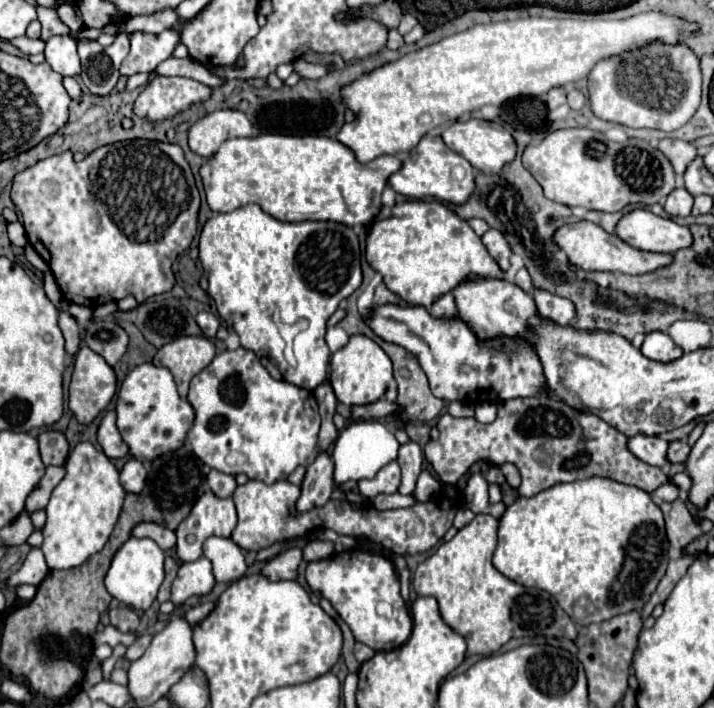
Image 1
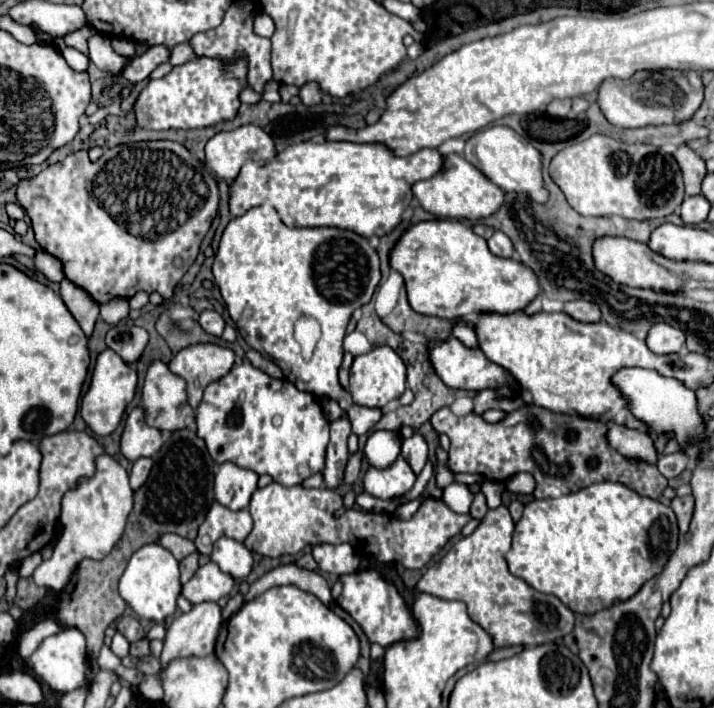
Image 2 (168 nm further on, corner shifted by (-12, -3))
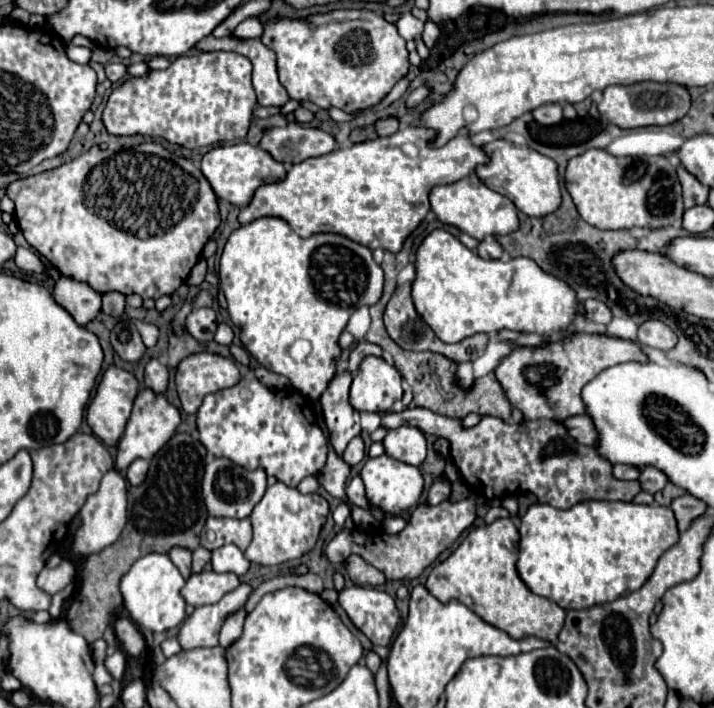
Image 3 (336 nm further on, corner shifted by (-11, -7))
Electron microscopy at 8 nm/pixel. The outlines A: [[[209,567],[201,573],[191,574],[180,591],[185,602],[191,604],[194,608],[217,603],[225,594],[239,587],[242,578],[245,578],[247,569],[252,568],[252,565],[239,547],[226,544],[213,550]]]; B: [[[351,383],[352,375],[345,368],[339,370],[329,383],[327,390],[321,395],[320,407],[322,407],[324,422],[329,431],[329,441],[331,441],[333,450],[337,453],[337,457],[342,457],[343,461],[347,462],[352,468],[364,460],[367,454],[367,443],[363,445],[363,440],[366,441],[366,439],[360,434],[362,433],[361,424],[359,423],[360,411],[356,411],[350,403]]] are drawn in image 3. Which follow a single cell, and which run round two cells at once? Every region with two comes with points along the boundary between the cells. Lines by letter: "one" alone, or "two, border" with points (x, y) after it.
A: two, border (210, 567), (216, 572), (230, 572), (242, 577)
B: two, border (360, 434), (357, 434), (346, 445), (342, 456)

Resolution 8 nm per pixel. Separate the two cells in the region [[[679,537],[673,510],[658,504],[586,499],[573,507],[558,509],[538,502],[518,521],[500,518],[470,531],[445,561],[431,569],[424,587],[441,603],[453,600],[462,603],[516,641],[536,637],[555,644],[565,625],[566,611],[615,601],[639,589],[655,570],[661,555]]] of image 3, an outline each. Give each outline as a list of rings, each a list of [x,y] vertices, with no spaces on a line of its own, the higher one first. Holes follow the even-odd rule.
[[[586,499],[567,509],[538,502],[518,518],[517,524],[520,539],[516,569],[519,578],[535,595],[554,601],[566,611],[583,610],[615,601],[639,589],[655,570],[661,555],[675,545],[680,537],[670,507],[640,505],[637,502]]]
[[[500,518],[493,521],[490,525],[481,525],[470,531],[467,537],[462,539],[459,547],[453,551],[441,563],[431,569],[429,577],[426,578],[424,587],[441,603],[458,601],[471,609],[483,621],[505,631],[509,637],[516,641],[521,641],[526,637],[536,637],[549,644],[555,644],[558,635],[565,625],[566,609],[557,605],[554,601],[545,599],[540,595],[535,595],[519,578],[516,569],[516,561],[519,552],[519,530],[516,519]]]

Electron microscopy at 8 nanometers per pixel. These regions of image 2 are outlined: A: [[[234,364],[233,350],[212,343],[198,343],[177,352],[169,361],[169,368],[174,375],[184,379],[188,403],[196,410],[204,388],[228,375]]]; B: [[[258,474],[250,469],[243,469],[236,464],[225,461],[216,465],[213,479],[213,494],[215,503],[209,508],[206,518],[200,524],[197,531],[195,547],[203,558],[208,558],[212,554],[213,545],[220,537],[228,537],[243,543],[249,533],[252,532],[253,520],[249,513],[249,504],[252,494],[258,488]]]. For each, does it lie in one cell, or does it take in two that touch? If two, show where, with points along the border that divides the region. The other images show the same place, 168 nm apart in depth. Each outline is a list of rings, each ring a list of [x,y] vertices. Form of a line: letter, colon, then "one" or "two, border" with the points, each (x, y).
A: one
B: two, border (215, 502), (220, 502), (233, 510), (248, 508)

